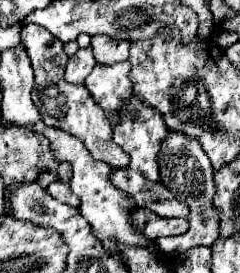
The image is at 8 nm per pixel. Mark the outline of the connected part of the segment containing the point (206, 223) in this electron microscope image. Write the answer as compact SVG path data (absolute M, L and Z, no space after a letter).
M168 130L168 138L162 142L164 146L160 148L158 154L158 166L160 166L160 182L164 182L166 188L170 188L180 202L186 202L192 210L188 216L190 230L182 236L172 236L172 238L160 238L160 250L162 252L186 252L194 246L212 246L214 240L218 238L218 228L220 220L216 214L216 208L212 206L212 198L216 194L214 188L214 170L210 162L196 162L196 158L208 158L202 146L198 144L196 138L188 138L184 132Z

